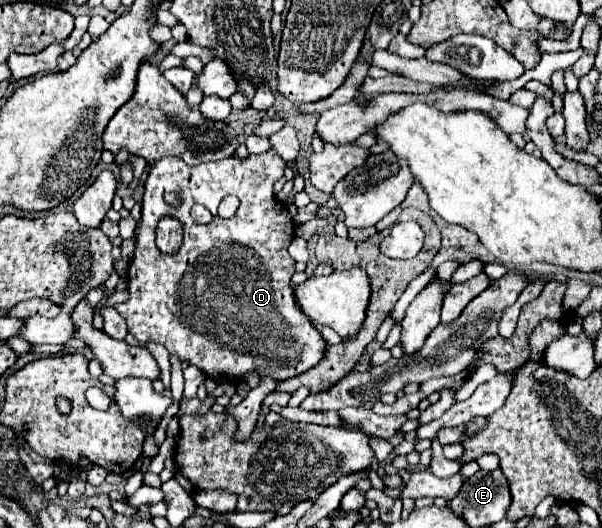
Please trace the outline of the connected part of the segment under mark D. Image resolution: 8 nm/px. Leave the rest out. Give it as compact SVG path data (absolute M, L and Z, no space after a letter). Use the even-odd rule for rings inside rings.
M268 151L268 153L262 153L262 155L250 155L248 159L240 161L236 157L230 157L230 159L220 159L220 161L210 161L210 163L202 163L198 167L186 167L186 163L180 163L182 159L160 159L160 161L154 161L150 171L148 171L148 177L144 181L144 197L142 197L142 217L136 225L136 231L134 231L134 243L136 243L136 249L134 249L134 257L132 257L132 263L128 267L128 291L130 291L130 299L126 303L120 303L116 305L116 311L126 319L128 323L128 331L138 339L138 341L156 341L156 343L162 343L172 355L178 355L180 361L188 359L190 365L196 365L198 369L202 369L206 375L212 375L212 373L220 373L224 375L228 381L240 381L246 377L248 371L256 371L258 375L274 375L274 379L278 381L284 381L284 379L290 379L294 375L300 375L302 371L308 371L310 367L314 367L314 363L318 363L318 359L322 359L324 351L326 351L326 343L320 335L320 331L310 323L310 319L306 319L306 315L300 311L298 303L296 303L296 295L294 295L294 287L290 283L290 277L294 275L294 259L288 255L288 245L294 237L294 219L292 215L288 213L286 205L282 205L274 193L272 193L272 187L274 183L284 175L284 169L286 169L286 163L280 155L276 155L276 151ZM166 191L176 191L180 197L182 197L182 205L180 207L170 207L166 201L164 201L164 193ZM228 195L236 195L240 199L240 207L236 211L234 217L230 219L222 219L218 217L218 205L224 197ZM192 205L204 205L208 211L212 211L212 215L216 217L212 223L208 225L198 225L192 221L190 217L190 209ZM162 217L174 217L182 223L184 227L184 239L182 239L182 245L176 253L172 255L164 255L158 247L156 247L156 225Z

